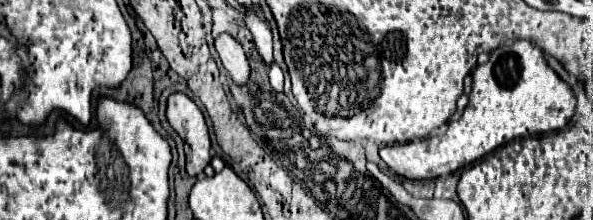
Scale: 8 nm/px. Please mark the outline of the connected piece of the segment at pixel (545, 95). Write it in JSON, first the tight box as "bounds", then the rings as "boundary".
{"bounds":[379,40,577,180],"boundary":[[[509,40],[503,42],[499,48],[491,52],[491,58],[477,66],[473,72],[473,90],[469,94],[469,104],[463,112],[463,116],[457,122],[451,122],[447,132],[443,136],[431,136],[423,140],[415,140],[409,144],[395,144],[395,146],[383,146],[379,150],[383,162],[397,172],[403,178],[411,180],[431,180],[439,176],[447,176],[461,166],[467,166],[485,154],[493,152],[501,144],[513,140],[513,138],[523,138],[523,136],[533,136],[533,134],[543,134],[543,132],[553,132],[561,130],[567,126],[571,116],[575,114],[577,98],[567,82],[563,82],[555,70],[547,64],[543,52],[539,46],[531,44],[529,40]]]}

